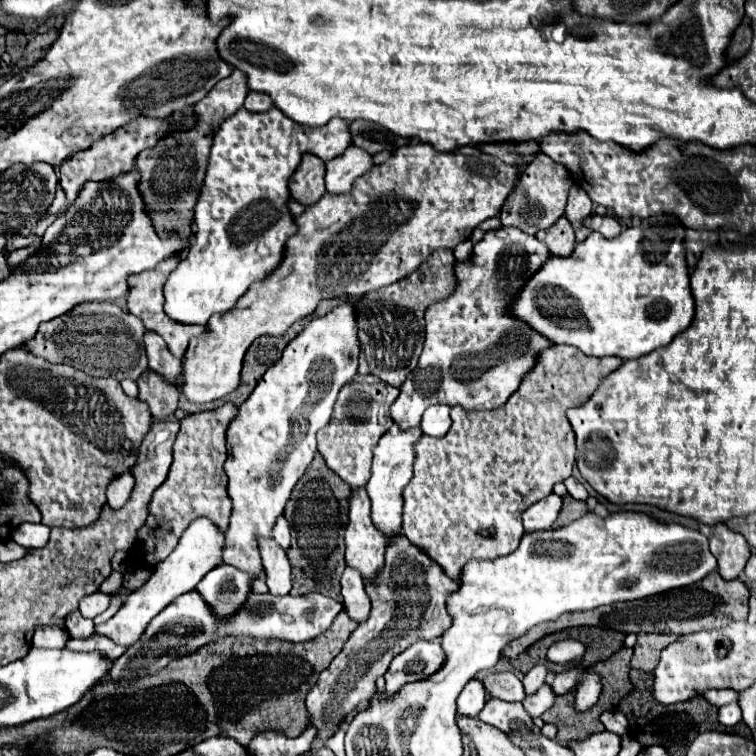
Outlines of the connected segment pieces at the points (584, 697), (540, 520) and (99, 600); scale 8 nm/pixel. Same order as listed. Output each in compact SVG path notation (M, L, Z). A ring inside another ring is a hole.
M584 672L576 686L576 708L582 712L582 710L588 710L592 704L596 704L600 690L602 690L600 676Z
M550 494L546 496L544 500L540 500L538 504L532 504L522 520L524 520L524 530L526 532L538 532L538 530L548 530L554 520L558 518L558 512L560 512L560 506L562 506L562 498L556 496L556 494Z
M96 591L90 595L84 596L79 603L80 613L89 613L85 618L94 619L109 607L110 595Z

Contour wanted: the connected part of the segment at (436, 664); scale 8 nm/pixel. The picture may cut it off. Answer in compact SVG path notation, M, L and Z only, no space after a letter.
M418 640L416 644L406 648L406 652L400 652L392 660L386 672L384 694L386 692L394 694L400 690L402 684L430 676L442 666L442 662L444 662L444 652L440 648L440 640L432 640L432 642Z

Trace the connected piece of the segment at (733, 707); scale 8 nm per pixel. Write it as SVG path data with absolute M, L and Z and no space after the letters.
M736 702L722 706L718 716L720 716L720 722L726 724L726 726L734 726L734 724L738 724L742 720L742 712L740 712L740 706Z

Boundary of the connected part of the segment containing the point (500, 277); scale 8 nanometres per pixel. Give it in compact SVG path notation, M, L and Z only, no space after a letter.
M502 226L498 230L488 230L484 238L474 244L474 256L468 262L456 262L460 286L450 298L432 304L426 310L426 342L420 362L412 370L412 376L404 380L400 386L400 396L390 406L390 418L400 426L400 430L416 428L424 410L432 404L460 404L470 410L490 410L504 404L508 396L518 390L524 374L534 366L532 358L542 348L548 348L550 340L538 332L532 332L532 328L526 324L510 320L504 310L520 286L544 264L544 260L548 260L548 256L548 248L536 236L518 228Z

